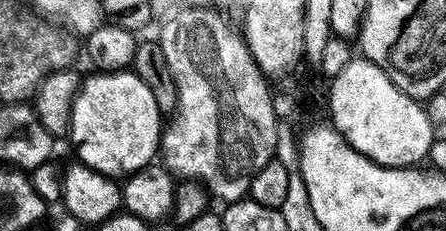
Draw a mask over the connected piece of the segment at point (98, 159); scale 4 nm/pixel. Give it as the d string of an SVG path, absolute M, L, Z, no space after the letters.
M135 71L104 73L100 77L85 76L80 82L80 90L74 99L72 108L72 131L70 142L76 148L75 160L81 165L88 165L94 171L105 173L113 179L127 178L130 173L137 173L153 164L157 156L162 136L162 114L154 95L146 83Z

